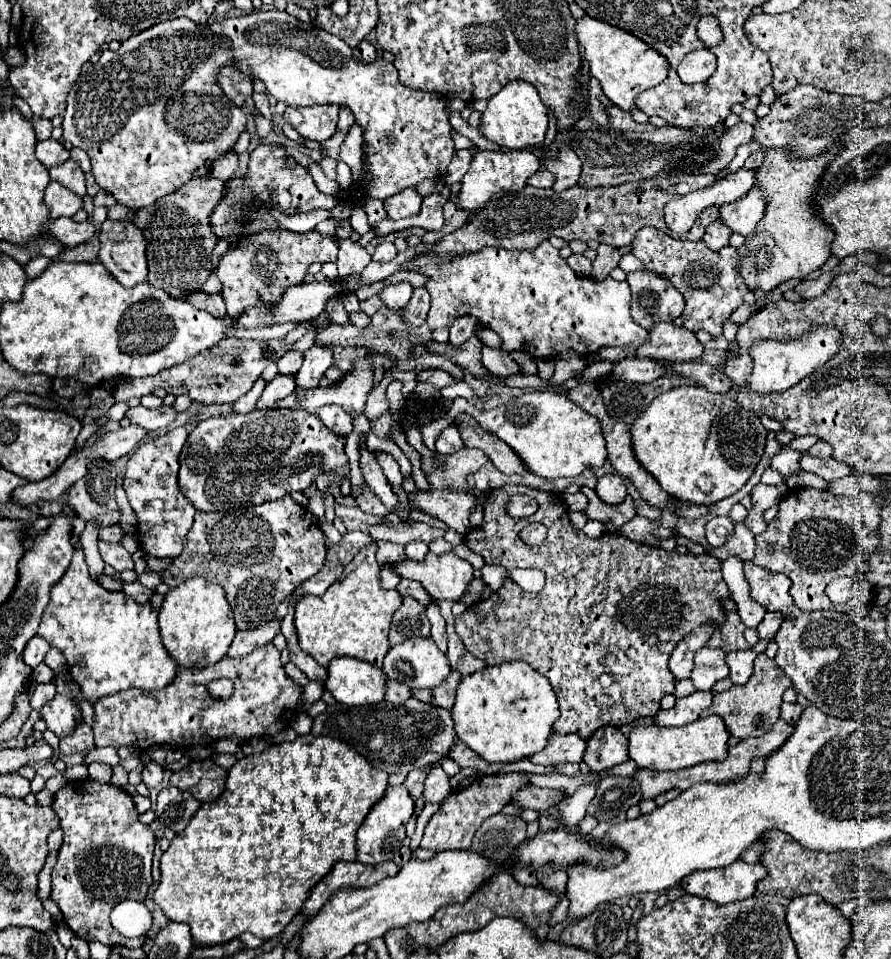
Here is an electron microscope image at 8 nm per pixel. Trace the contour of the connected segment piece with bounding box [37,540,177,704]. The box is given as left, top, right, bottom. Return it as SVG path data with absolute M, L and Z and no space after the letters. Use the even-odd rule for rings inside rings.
M77 540L75 554L69 570L63 574L63 578L53 586L51 600L43 612L43 620L39 626L39 636L43 636L51 646L59 648L65 654L67 670L73 682L79 686L83 698L89 704L95 704L103 696L129 690L129 688L141 688L141 690L161 690L175 678L177 664L167 656L167 650L163 648L159 624L157 624L157 610L147 604L137 604L131 596L123 592L111 592L99 586L89 578L83 546Z

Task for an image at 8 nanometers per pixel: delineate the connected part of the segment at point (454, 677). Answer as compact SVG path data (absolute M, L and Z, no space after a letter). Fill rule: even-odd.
M451 670L451 674L439 686L429 688L429 690L411 690L411 694L413 694L413 698L417 698L421 702L449 710L453 706L455 688L457 688L459 680L461 680L461 674L457 670Z

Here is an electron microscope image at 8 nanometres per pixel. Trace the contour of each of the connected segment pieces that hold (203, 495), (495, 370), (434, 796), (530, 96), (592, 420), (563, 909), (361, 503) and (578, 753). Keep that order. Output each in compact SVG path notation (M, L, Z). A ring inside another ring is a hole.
M289 408L253 410L247 414L231 412L227 416L215 416L199 422L183 446L179 464L179 486L201 512L229 512L279 500L291 492L309 490L321 474L335 474L339 478L349 478L351 474L349 458L345 454L345 438L333 434L319 416Z
M485 346L481 354L483 354L481 362L491 374L497 374L497 376L503 376L503 378L511 378L511 376L521 374L521 366L513 358L509 358L507 352Z
M441 764L431 766L427 772L427 780L425 780L425 792L423 792L425 802L441 802L449 792L451 792L451 784Z
M511 80L501 92L489 98L489 106L483 112L483 136L503 148L537 146L547 134L547 108L541 102L537 88L525 80Z
M555 390L523 392L513 402L485 412L469 404L465 398L458 397L453 400L444 417L420 427L424 444L435 451L435 442L440 431L451 425L455 417L463 412L475 416L483 426L483 430L497 434L505 444L509 444L519 454L519 458L527 464L527 468L539 476L545 478L577 476L587 468L595 470L607 462L605 438L599 420L593 414L579 408L563 392L555 392Z
M556 890L550 891L559 896L559 902L553 909L553 912L551 912L551 920L549 920L549 926L553 927L554 925L562 923L566 920L568 915L569 900L564 894L561 894Z
M363 486L361 492L357 492L355 500L357 500L357 506L367 514L373 514L373 516L379 516L379 518L387 514L387 508L383 506L383 502L367 486Z
M551 734L547 740L547 746L531 756L529 760L533 764L553 766L559 762L581 762L585 750L585 740L577 734Z

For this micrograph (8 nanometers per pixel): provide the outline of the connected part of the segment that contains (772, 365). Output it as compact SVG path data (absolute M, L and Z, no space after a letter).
M819 324L813 326L807 334L795 340L761 340L749 349L753 359L753 372L751 372L751 388L755 392L783 392L795 384L799 384L803 378L811 376L819 366L823 366L827 360L831 360L843 342L843 332L833 324Z

